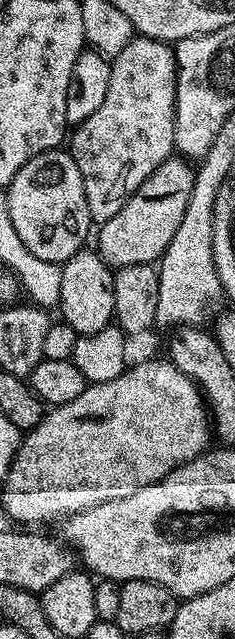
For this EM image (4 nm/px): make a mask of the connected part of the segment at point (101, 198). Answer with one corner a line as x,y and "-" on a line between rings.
138,35
130,39
118,55
113,56
108,93
100,109
96,109
92,117
77,124
68,139
68,150
80,169
80,177
84,181
84,197
88,201
90,218
95,224
101,225
116,217
116,213
124,209
126,202
138,193
146,178
162,162
175,154
174,118
178,105
177,85
178,58
175,48
169,43
163,43
161,39
149,39
147,35

